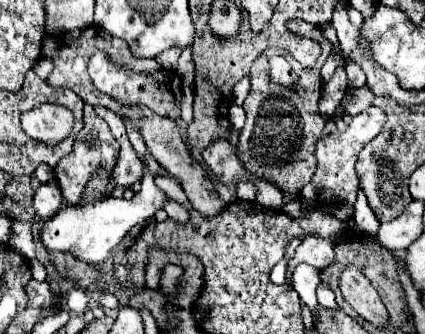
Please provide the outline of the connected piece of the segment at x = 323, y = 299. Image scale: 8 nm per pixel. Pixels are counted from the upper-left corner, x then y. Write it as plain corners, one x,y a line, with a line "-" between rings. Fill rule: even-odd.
318,285
318,303
330,311
338,311
338,305
334,301
334,293
326,285

